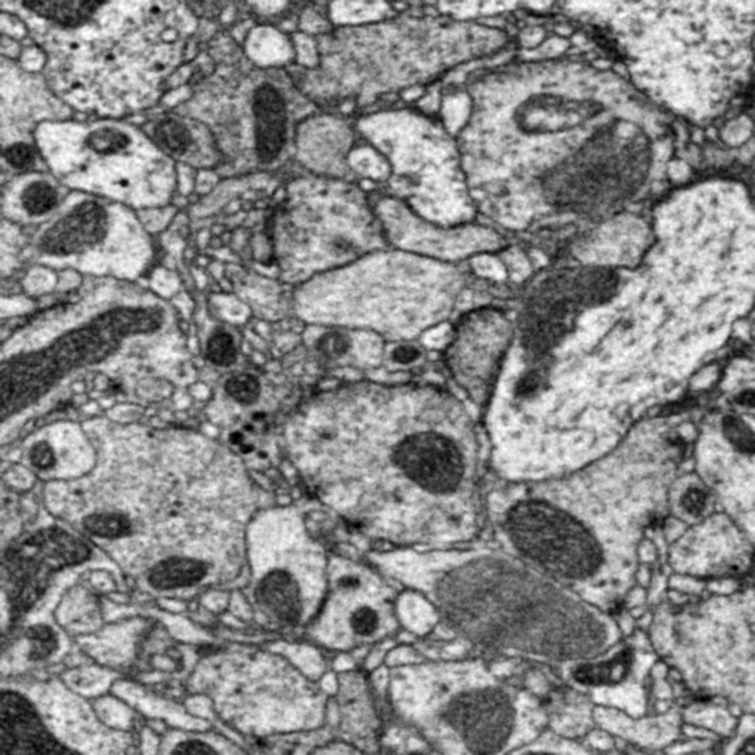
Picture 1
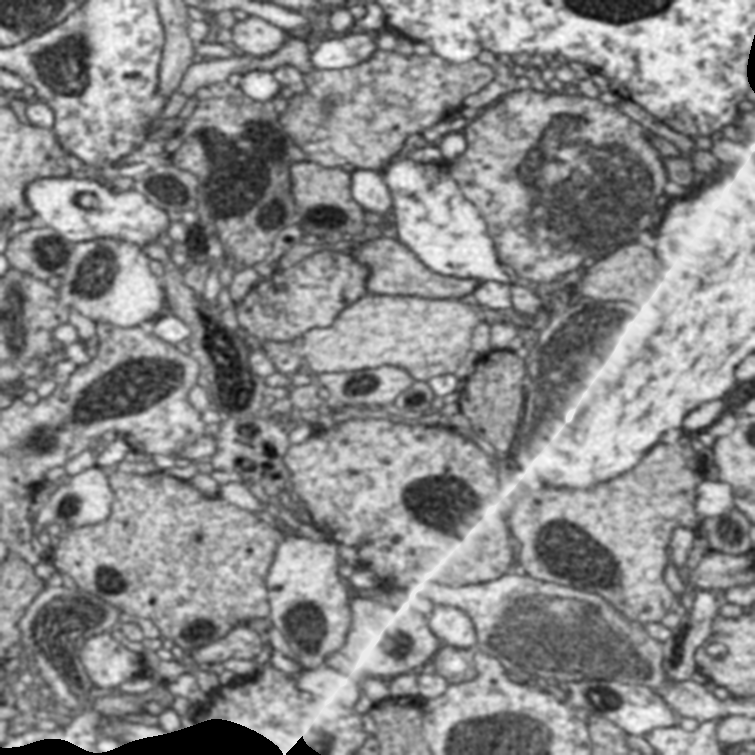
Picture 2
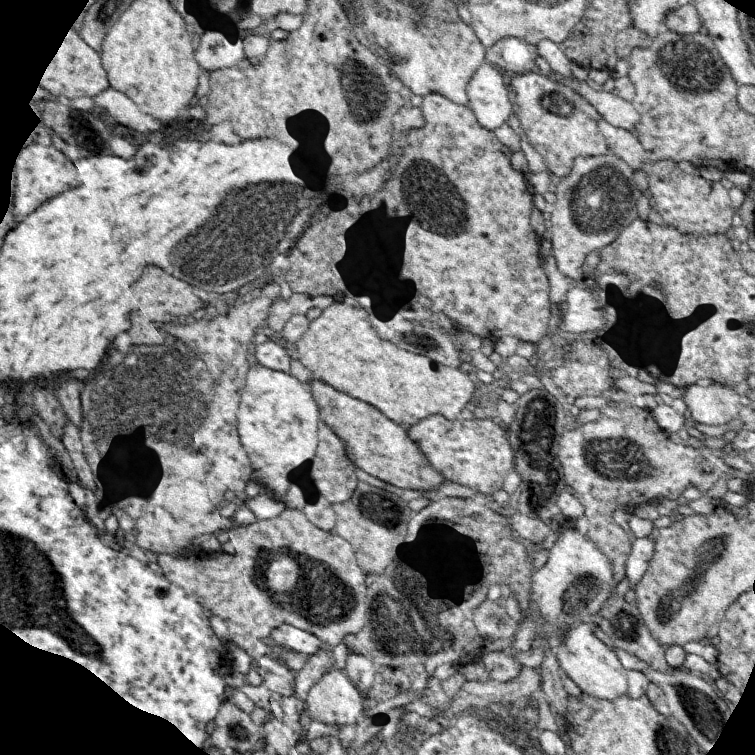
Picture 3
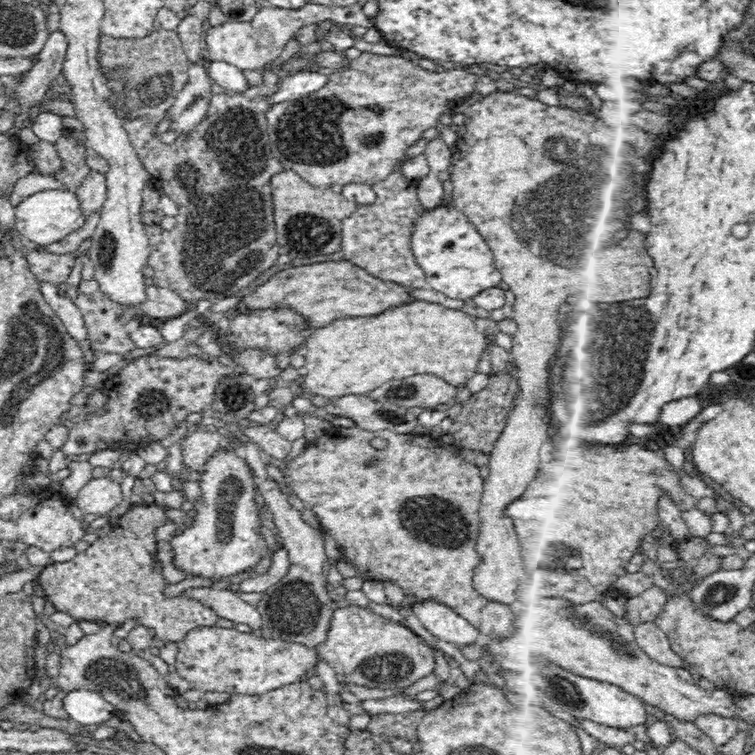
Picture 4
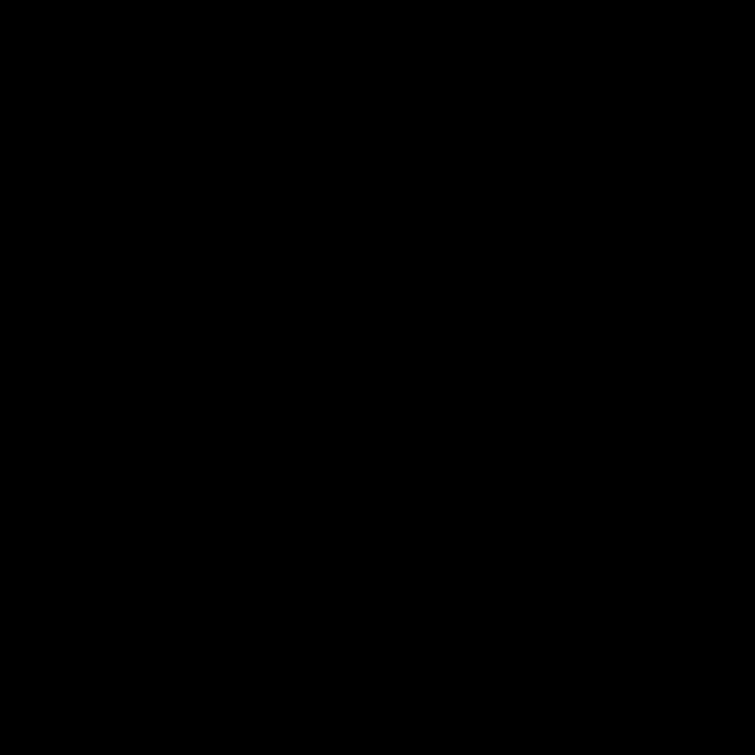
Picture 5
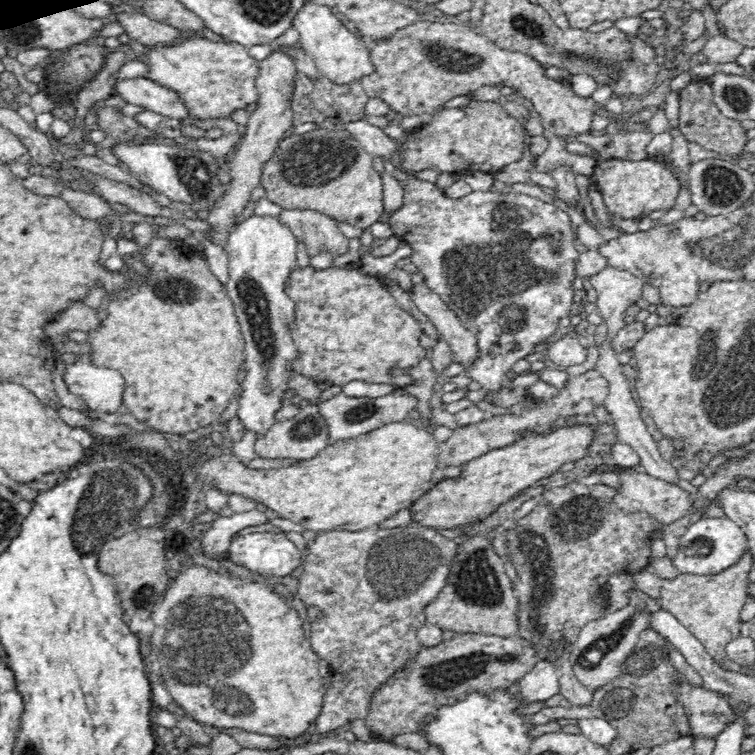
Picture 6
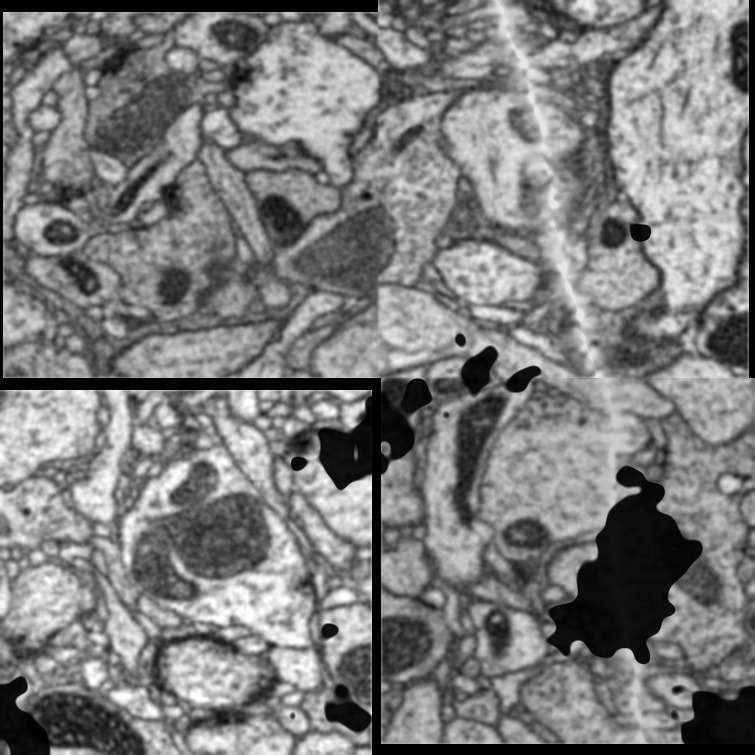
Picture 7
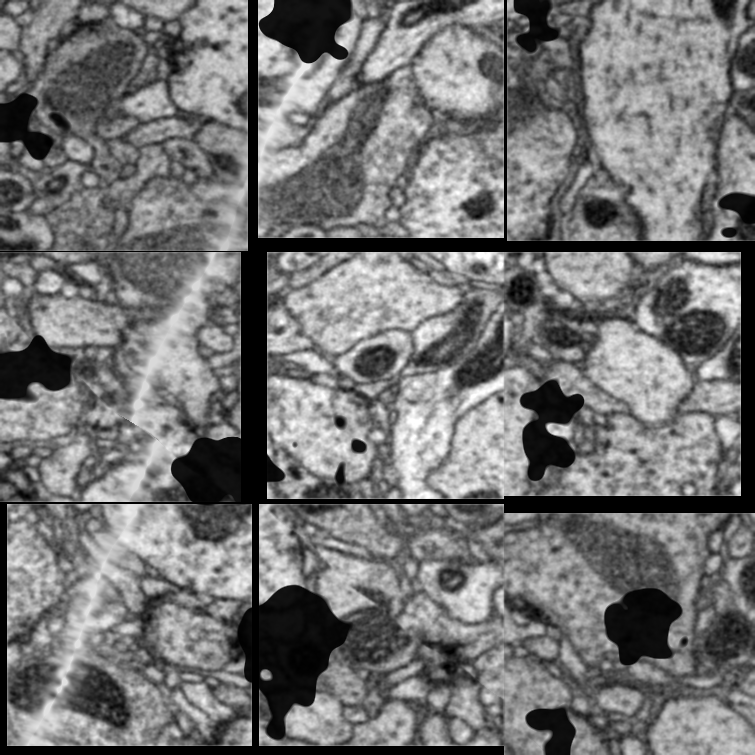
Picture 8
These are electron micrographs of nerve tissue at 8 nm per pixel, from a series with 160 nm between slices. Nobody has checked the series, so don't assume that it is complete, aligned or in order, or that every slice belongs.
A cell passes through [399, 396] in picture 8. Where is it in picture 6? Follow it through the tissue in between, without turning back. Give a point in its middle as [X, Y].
[261, 253]

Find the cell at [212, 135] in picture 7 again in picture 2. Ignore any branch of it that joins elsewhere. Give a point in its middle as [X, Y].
[344, 52]

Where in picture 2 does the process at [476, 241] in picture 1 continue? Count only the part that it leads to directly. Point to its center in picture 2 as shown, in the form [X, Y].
[394, 270]

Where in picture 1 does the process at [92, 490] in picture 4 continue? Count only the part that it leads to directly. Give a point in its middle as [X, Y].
[60, 450]

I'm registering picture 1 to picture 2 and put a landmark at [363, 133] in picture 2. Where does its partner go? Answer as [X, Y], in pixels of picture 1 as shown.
[357, 86]

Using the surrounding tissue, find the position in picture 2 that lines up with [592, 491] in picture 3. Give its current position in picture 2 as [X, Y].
[146, 344]

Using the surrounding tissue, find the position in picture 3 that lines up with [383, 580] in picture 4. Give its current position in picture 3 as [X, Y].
[514, 184]

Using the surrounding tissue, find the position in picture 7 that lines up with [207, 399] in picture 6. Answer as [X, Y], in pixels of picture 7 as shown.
[530, 430]

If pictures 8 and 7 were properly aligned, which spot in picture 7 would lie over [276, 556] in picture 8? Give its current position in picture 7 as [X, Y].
[281, 590]

